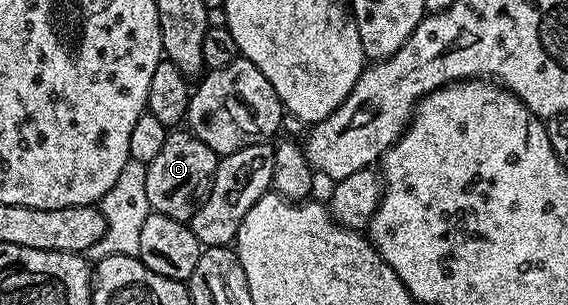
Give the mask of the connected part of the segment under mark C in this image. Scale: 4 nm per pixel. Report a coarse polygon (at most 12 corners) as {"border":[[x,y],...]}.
{"border":[[171,131],[146,165],[151,212],[183,222],[220,156]]}

